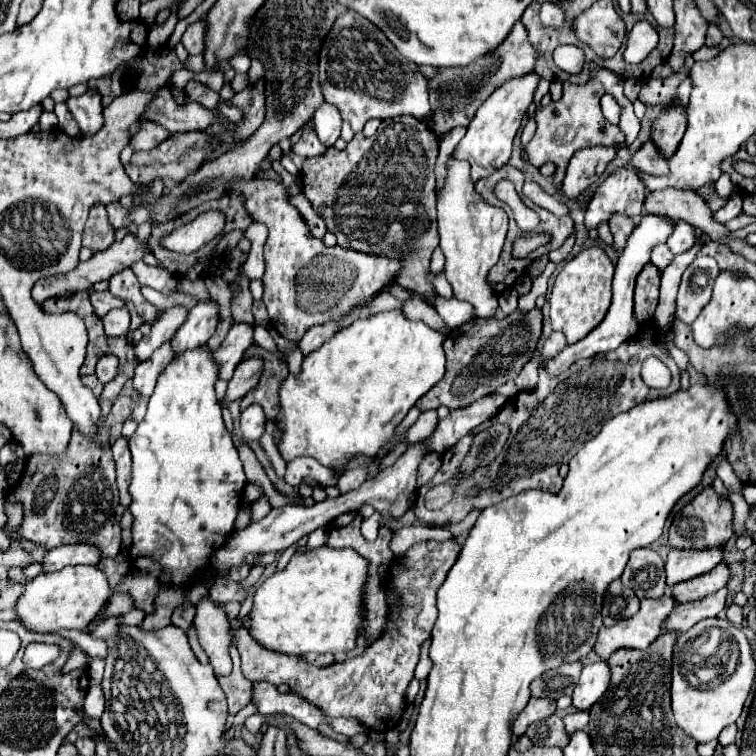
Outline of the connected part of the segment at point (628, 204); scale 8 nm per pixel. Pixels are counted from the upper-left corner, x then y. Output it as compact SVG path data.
M626 165L598 185L592 201L586 207L586 229L596 229L600 223L610 221L612 213L636 217L642 213L642 205L644 183L638 179L636 169Z

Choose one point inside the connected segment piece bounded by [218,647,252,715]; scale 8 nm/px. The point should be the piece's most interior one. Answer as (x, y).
(238, 689)

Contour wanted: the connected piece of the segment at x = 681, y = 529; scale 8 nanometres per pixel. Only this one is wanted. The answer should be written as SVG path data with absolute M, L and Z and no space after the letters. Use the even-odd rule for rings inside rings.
M706 487L674 515L674 521L668 529L670 545L676 549L708 549L716 545L724 545L734 535L732 519L734 519L732 503L720 497L712 487Z

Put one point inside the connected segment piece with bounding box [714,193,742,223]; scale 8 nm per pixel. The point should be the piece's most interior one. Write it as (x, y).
(734, 206)

